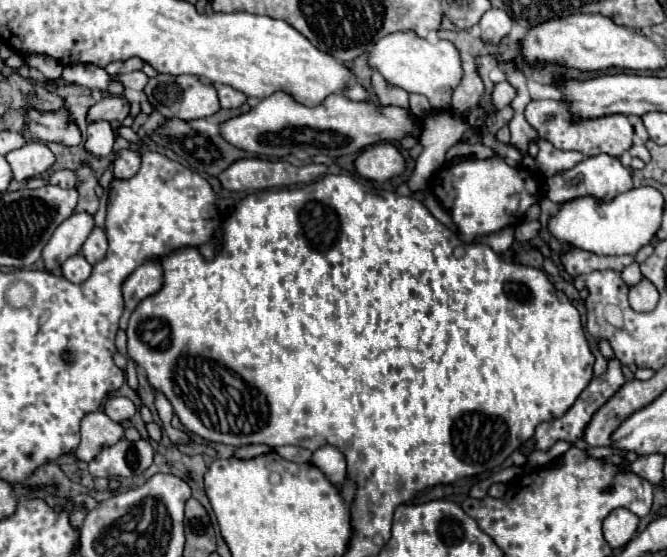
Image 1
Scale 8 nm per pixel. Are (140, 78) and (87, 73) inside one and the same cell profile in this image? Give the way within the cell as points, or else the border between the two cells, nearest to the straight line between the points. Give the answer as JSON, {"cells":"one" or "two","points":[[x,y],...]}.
{"cells":"two","points":[[116,78],[120,83],[122,83],[122,87],[126,88],[127,92]]}

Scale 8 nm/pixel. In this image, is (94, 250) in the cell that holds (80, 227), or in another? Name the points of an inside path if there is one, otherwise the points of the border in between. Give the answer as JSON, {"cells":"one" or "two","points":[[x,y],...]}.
{"cells":"two","points":[[80,253],[81,248],[85,243],[85,240],[87,240],[89,234],[93,231],[93,228],[96,228],[98,225]]}

